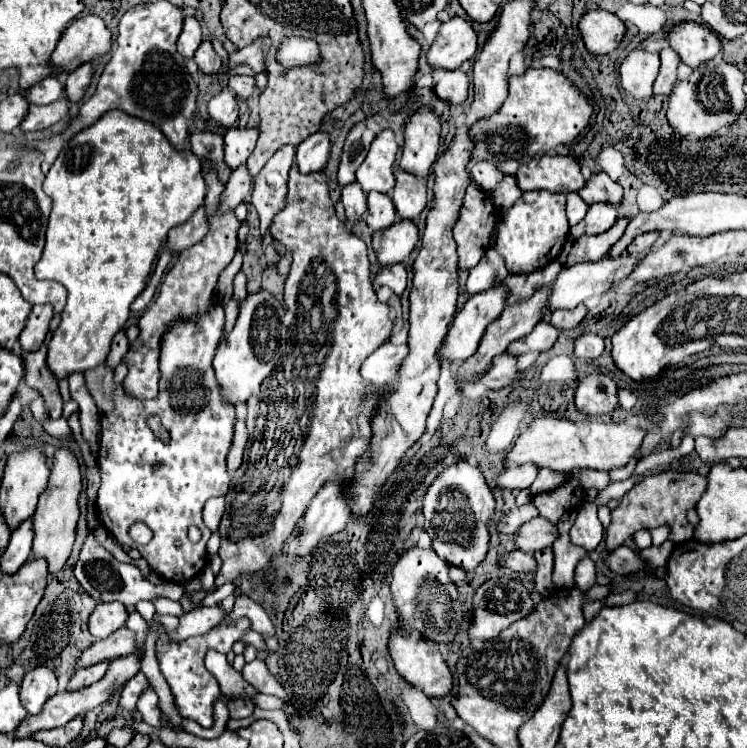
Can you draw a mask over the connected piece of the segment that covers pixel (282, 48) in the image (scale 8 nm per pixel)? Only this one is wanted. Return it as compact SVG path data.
M286 38L278 46L278 62L286 68L308 68L320 64L320 52L316 40L310 38Z

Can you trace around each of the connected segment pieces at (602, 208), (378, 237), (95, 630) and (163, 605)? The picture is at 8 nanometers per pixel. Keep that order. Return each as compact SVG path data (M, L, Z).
M604 202L592 204L588 208L588 214L584 216L584 220L570 230L570 238L578 240L582 234L606 232L616 220L618 220L618 214L616 214L616 206L614 204L604 204Z
M398 220L388 230L374 232L372 246L380 266L404 262L418 242L418 228L412 220Z
M102 602L90 616L90 634L94 638L106 638L126 624L128 612L120 602Z
M154 598L152 604L156 606L158 614L172 614L172 616L182 616L184 614L180 602L174 602L170 598Z

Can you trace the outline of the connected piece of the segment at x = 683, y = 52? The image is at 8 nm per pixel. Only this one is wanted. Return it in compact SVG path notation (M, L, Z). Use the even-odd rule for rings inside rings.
M682 22L674 26L668 34L668 42L678 52L680 60L690 68L716 58L722 50L720 38L708 26L694 22Z

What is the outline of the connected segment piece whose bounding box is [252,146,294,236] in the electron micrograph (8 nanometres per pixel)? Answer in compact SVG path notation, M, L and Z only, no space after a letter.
M284 146L276 152L268 164L254 178L252 204L260 216L260 236L264 236L272 224L272 218L280 208L284 208L286 192L288 192L288 170L294 164L294 148Z

